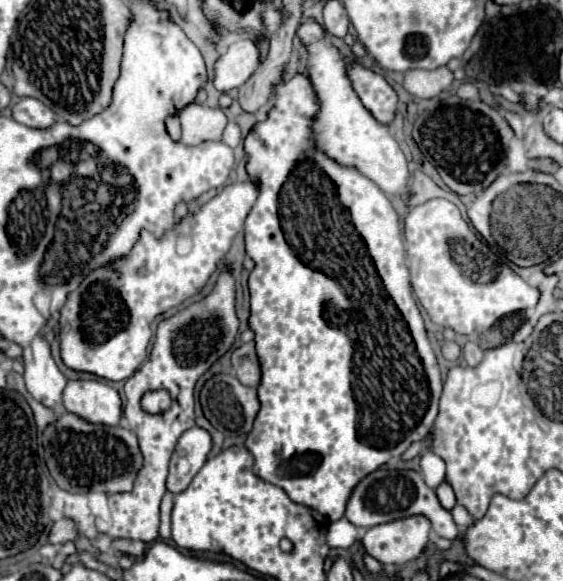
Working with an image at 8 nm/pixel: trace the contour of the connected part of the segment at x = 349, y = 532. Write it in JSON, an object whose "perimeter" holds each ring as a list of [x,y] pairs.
{"perimeter":[[[345,517],[329,525],[327,543],[331,549],[349,549],[357,539],[359,539],[359,529]]]}

